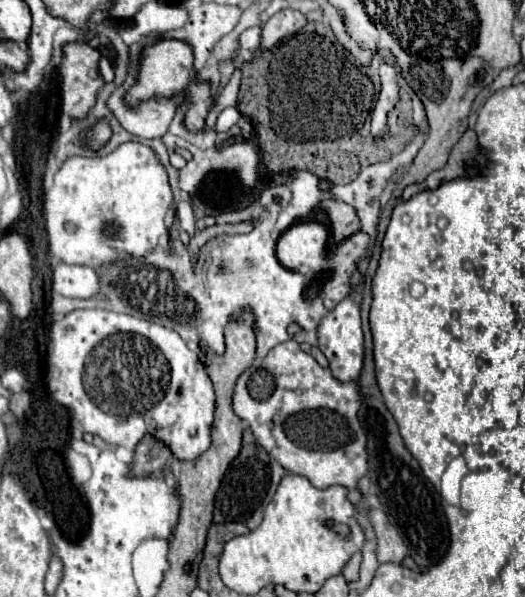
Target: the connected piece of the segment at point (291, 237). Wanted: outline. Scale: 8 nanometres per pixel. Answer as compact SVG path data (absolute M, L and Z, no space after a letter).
M313 221L295 223L281 235L281 239L277 243L277 259L283 267L289 267L293 271L305 271L307 275L319 273L323 269L331 269L333 275L325 283L325 307L333 309L349 291L349 267L353 267L353 263L357 263L357 259L365 257L367 245L369 245L369 235L363 231L357 231L355 235L345 239L345 243L333 245L333 247L327 247L327 243L329 243L329 233L321 223L313 223Z

